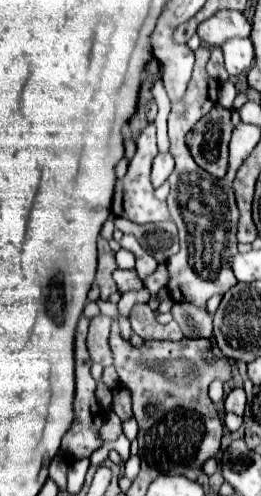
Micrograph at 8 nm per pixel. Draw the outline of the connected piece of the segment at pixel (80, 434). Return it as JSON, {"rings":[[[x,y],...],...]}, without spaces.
{"rings":[[[86,316],[80,318],[78,322],[78,328],[76,328],[76,342],[74,342],[74,358],[76,358],[76,396],[74,396],[74,422],[70,426],[70,430],[66,432],[66,436],[62,438],[62,448],[72,456],[72,458],[86,458],[90,456],[96,448],[100,448],[102,440],[98,438],[98,424],[100,424],[100,418],[94,416],[92,412],[92,406],[98,408],[98,400],[94,396],[94,390],[96,390],[96,380],[90,376],[90,366],[92,366],[92,360],[88,356],[88,350],[86,350],[86,332],[88,332],[88,324],[90,320]]]}

